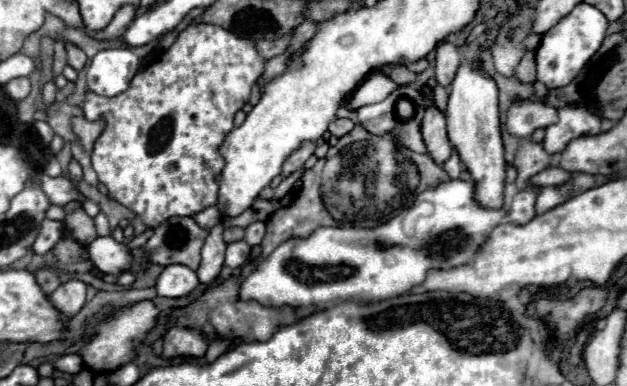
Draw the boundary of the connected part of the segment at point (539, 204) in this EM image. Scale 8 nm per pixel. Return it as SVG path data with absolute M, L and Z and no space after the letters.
M570 182L562 184L558 188L542 188L542 192L538 194L538 200L536 200L536 214L544 214L544 212L556 208L564 200L568 200L568 196L570 196Z

